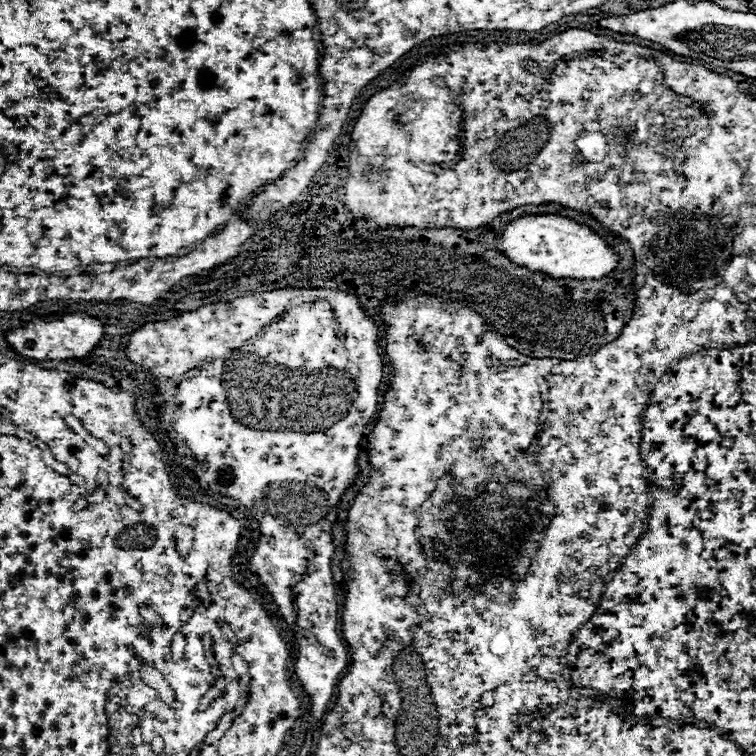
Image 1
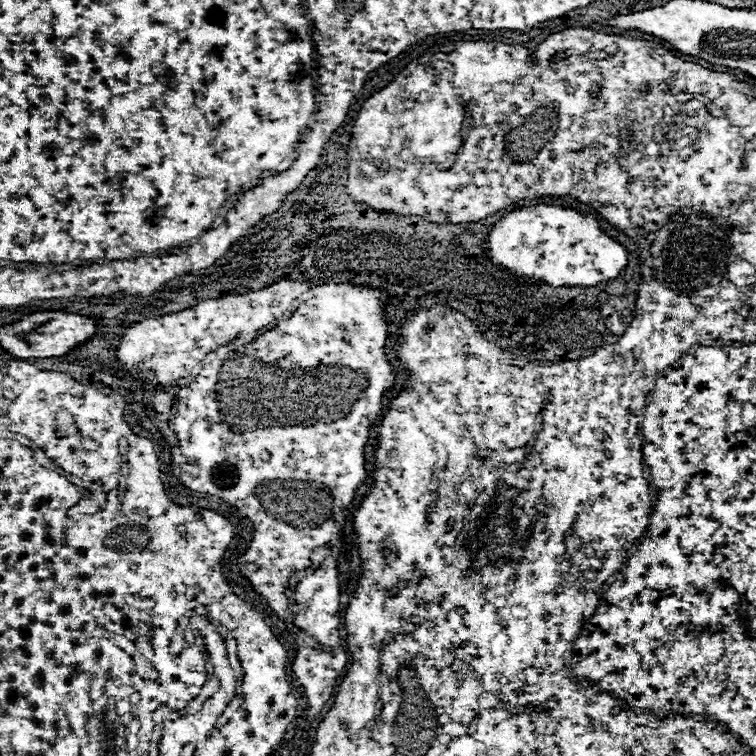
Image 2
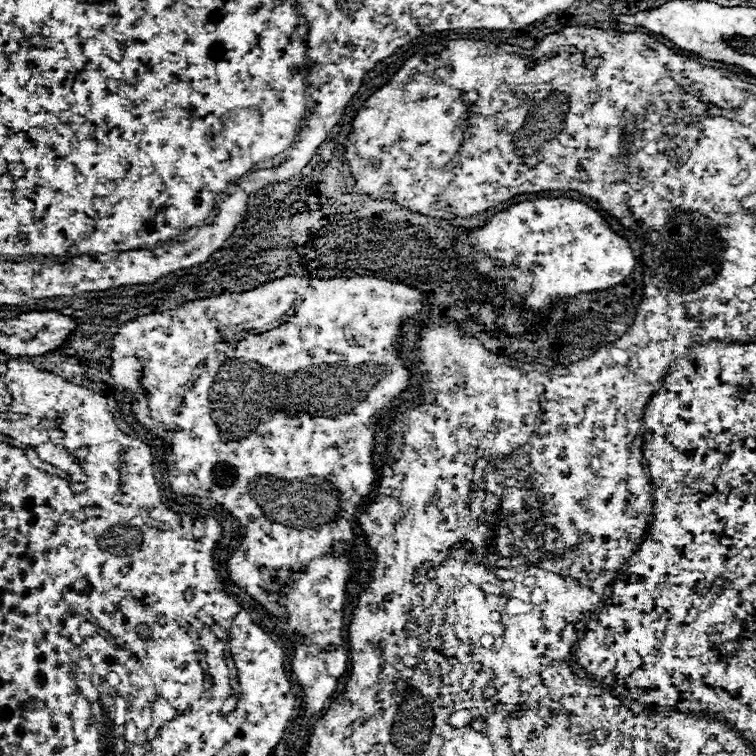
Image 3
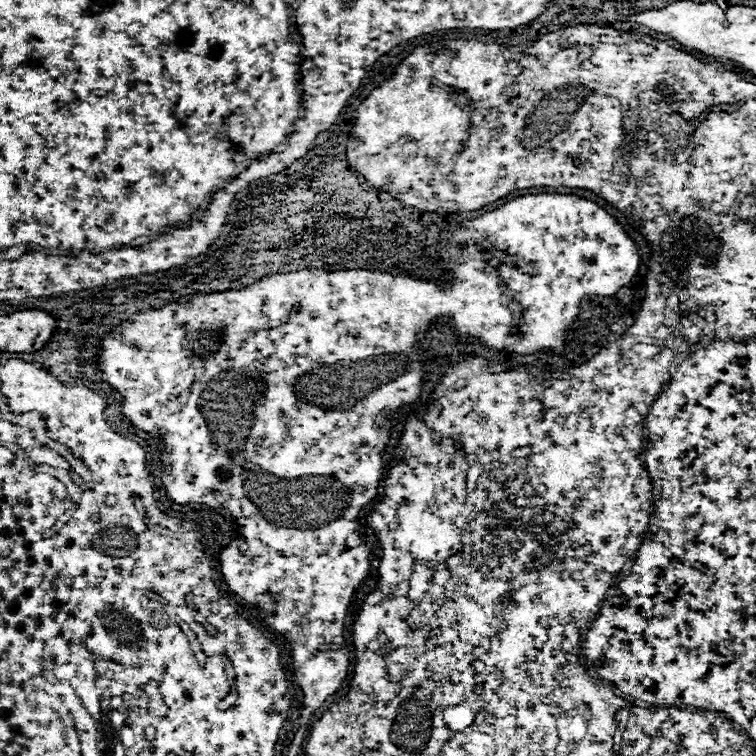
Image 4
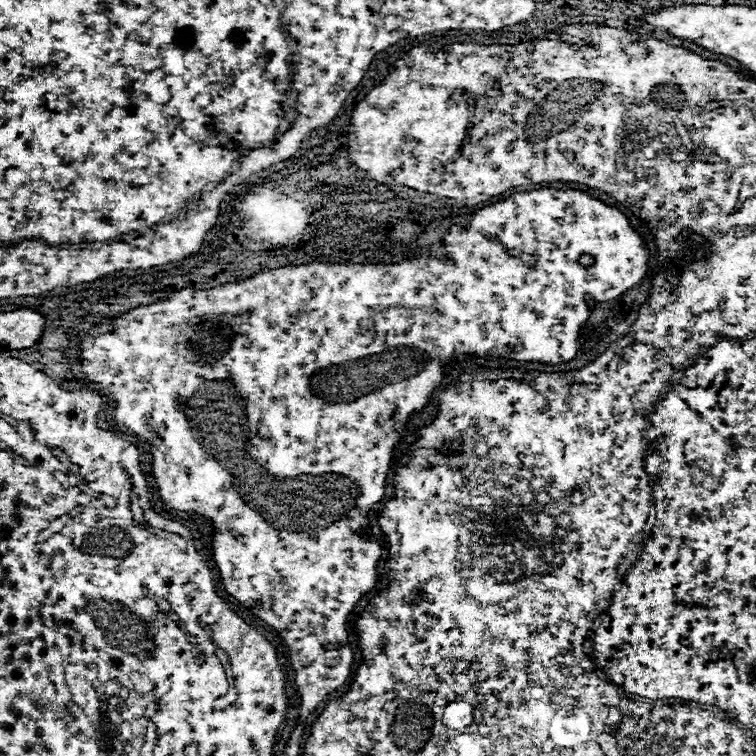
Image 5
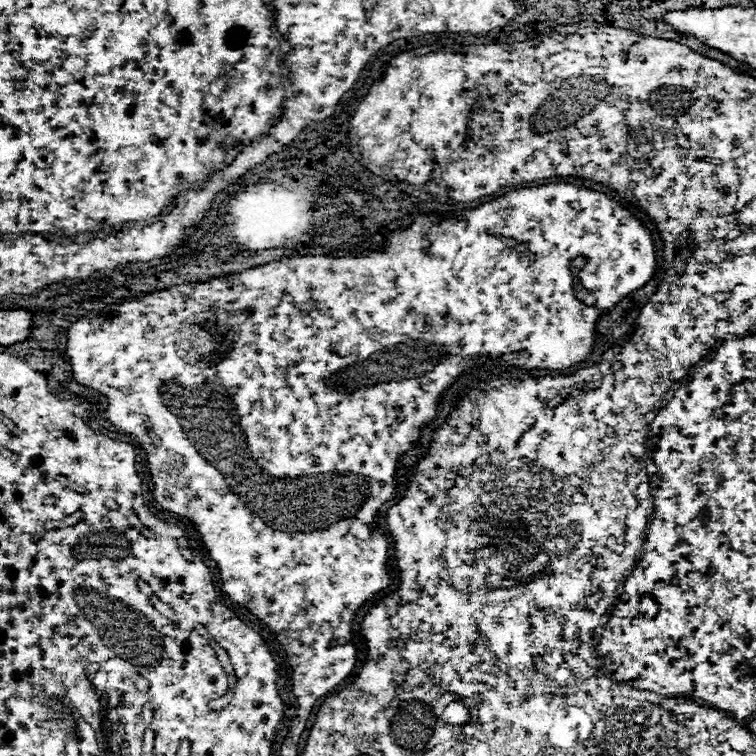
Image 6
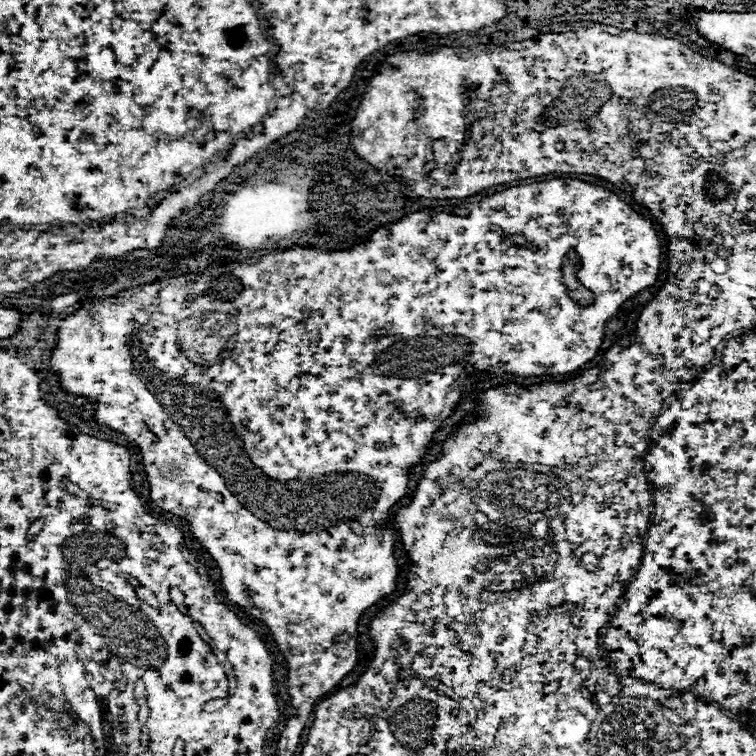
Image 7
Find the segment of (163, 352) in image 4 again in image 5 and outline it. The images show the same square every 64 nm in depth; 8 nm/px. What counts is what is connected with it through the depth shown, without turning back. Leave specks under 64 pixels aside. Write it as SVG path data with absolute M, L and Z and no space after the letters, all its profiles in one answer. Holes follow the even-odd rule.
M542 188L542 190L532 190L532 192L520 192L520 194L514 194L502 202L496 202L494 206L488 206L488 208L482 208L480 212L476 212L472 218L470 218L470 224L466 222L464 226L440 226L440 224L430 224L428 228L430 230L436 230L436 232L446 232L442 242L438 244L436 250L428 250L426 254L420 254L418 258L412 258L412 260L404 260L400 264L320 264L320 262L314 262L314 264L304 264L304 266L288 266L288 268L274 268L274 270L264 270L256 276L252 276L250 280L244 280L244 282L238 282L238 284L224 284L224 286L218 286L218 288L210 288L210 290L194 290L194 288L184 288L184 290L178 290L174 292L168 300L160 300L156 304L148 304L148 306L140 306L140 308L134 308L132 312L126 312L122 314L120 318L116 318L112 324L102 324L98 328L92 328L90 334L84 334L80 338L80 354L82 354L82 372L84 376L98 384L100 388L112 392L112 396L116 398L118 402L118 408L114 412L114 420L126 428L130 428L132 432L140 434L146 442L150 444L158 444L154 446L152 454L154 454L154 476L156 476L156 482L158 482L158 488L160 488L160 498L164 500L164 504L168 508L174 508L174 510L182 510L182 512L198 512L202 514L204 518L210 518L214 522L214 528L216 528L216 534L214 534L214 560L216 560L216 566L220 570L220 576L222 576L222 582L224 582L224 588L228 594L232 594L236 600L240 600L242 604L250 606L250 608L256 608L256 616L262 618L266 624L270 624L274 630L278 630L280 638L284 640L284 644L288 646L288 652L290 652L290 660L292 660L292 668L294 668L294 676L296 676L296 686L298 686L298 694L300 694L301 704L299 705L299 718L302 719L298 722L298 726L294 728L292 736L302 736L304 734L304 724L306 724L306 719L318 706L320 702L330 694L334 692L336 688L340 688L348 676L350 676L350 670L352 670L352 652L350 652L350 646L348 646L348 632L346 632L346 618L350 614L350 610L354 608L354 604L360 600L362 594L370 592L376 582L378 582L378 560L382 556L382 546L376 542L376 540L360 540L360 538L354 538L352 532L358 524L364 524L368 522L368 512L370 512L370 506L378 504L384 496L386 496L386 476L388 476L388 470L390 470L390 460L392 460L392 450L396 446L396 442L400 440L400 436L404 434L404 426L408 422L408 416L412 412L420 412L424 408L424 404L428 402L430 394L434 392L434 388L442 382L444 378L444 370L442 366L446 366L452 356L458 358L458 360L464 360L464 356L476 356L476 352L500 352L504 356L510 356L512 352L516 352L516 360L528 360L528 362L542 362L542 364L562 364L562 362L570 362L576 352L578 352L578 346L580 346L580 328L582 324L588 320L590 316L590 308L584 304L584 294L592 294L596 300L600 302L610 302L614 300L616 296L624 294L628 288L636 286L648 272L648 252L646 252L646 244L642 242L642 238L636 234L636 230L630 226L630 222L626 220L626 216L622 212L618 212L616 208L610 208L606 206L604 202L600 200L594 200L592 196L580 192L580 190L554 190L554 188ZM596 208L596 210L594 210ZM600 208L600 210L598 210ZM596 212L596 214L594 214ZM472 226L478 226L478 232L472 232ZM484 232L484 234L482 234ZM508 250L514 250L516 254L528 254L530 260L534 262L534 268L530 270L518 256L510 256ZM582 254L588 254L588 256L594 256L594 264L592 266L582 266L578 262L578 258ZM242 406L244 406L244 412L246 412L246 422L242 422ZM396 420L396 422L392 422ZM154 438L158 438L160 442L154 442ZM262 514L266 514L266 520L262 518Z

